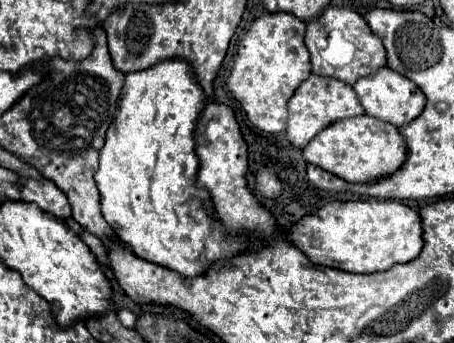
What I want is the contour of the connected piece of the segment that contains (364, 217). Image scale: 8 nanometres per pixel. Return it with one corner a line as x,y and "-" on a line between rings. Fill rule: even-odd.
353,200
353,202
329,202
323,208
319,208
315,214
303,216
295,226
285,230
287,240
299,248
315,266
329,266
339,268
347,272
359,272
359,274
371,274
371,272
383,272
389,270
395,264
411,262
415,256
419,256
423,248
423,230
419,214
405,206
403,202
393,200

